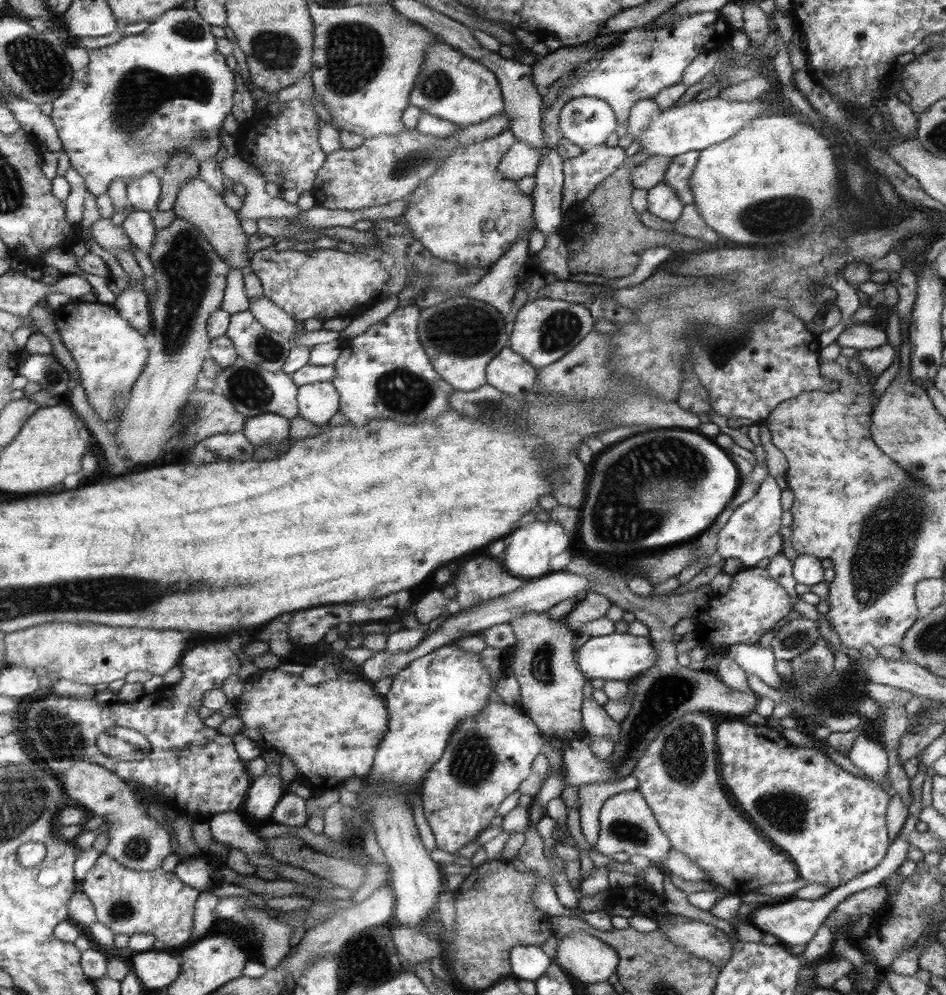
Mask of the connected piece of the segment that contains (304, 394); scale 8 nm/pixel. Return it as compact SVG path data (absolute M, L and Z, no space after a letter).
M331 382L304 384L296 394L299 417L321 426L338 410L338 391Z

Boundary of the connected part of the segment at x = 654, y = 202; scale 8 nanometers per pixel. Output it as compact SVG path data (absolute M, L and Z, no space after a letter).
M665 183L656 184L647 190L647 212L663 222L675 222L685 205L681 204L681 200L677 200L677 194L673 192L675 190Z

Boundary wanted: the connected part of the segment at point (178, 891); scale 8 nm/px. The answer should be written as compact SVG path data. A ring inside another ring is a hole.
M103 852L89 870L80 889L96 907L98 921L110 928L116 935L130 937L137 932L153 933L157 942L163 942L166 949L171 946L186 946L193 941L193 910L198 893L185 886L172 872L161 868L154 871L128 869L109 853Z

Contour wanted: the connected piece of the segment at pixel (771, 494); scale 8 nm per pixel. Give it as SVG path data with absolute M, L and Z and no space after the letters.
M771 475L762 480L755 494L734 508L726 519L725 524L717 533L716 552L720 558L735 558L742 562L742 568L750 569L763 558L770 559L782 552L781 535L779 535L779 517L782 508L780 503L780 489Z

